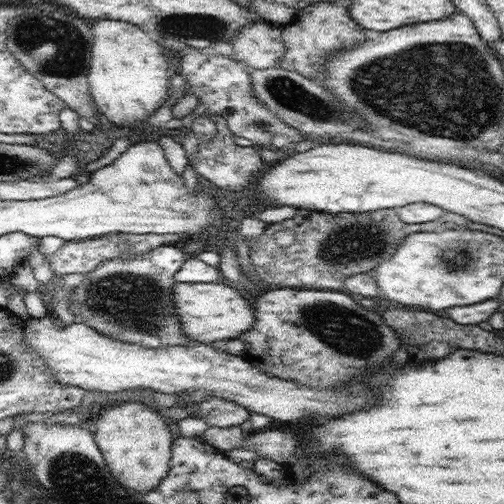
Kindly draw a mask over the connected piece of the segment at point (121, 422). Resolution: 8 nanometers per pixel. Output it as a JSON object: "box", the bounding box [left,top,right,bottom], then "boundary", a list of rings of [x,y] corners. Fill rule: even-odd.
{"box":[94,401,174,495],"boundary":[[[149,401],[112,403],[102,409],[94,440],[118,485],[144,495],[155,490],[168,474],[174,439],[164,419]]]}

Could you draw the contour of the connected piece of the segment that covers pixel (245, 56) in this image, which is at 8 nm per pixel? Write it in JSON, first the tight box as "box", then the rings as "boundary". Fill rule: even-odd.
{"box":[231,19,286,70],"boundary":[[[260,19],[241,29],[231,46],[233,58],[246,62],[252,70],[273,68],[286,52],[280,27]]]}

